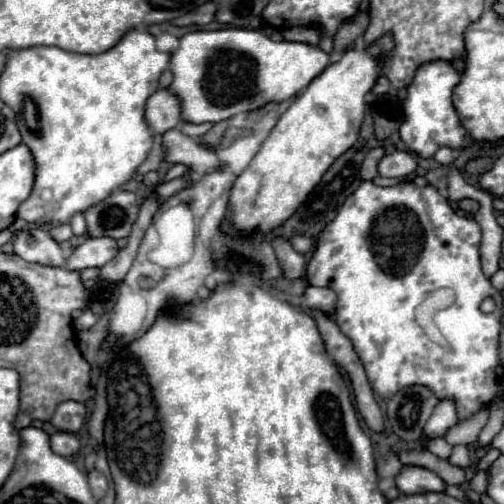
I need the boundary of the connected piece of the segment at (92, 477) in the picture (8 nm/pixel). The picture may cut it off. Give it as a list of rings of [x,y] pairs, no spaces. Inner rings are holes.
[[[92,470],[92,472],[88,474],[88,482],[90,482],[92,494],[94,494],[98,500],[106,496],[106,492],[108,492],[108,480],[106,480],[98,470]]]

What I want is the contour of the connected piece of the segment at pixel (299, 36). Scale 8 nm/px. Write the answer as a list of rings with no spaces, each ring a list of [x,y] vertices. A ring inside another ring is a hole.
[[[294,26],[294,28],[288,28],[284,32],[284,38],[286,40],[294,40],[294,42],[314,42],[318,44],[318,32],[314,28],[308,28],[308,26]]]

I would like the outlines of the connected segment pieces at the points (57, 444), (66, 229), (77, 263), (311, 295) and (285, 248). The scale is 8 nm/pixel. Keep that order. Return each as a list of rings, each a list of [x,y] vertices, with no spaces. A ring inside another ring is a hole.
[[[56,432],[56,434],[52,434],[50,436],[50,444],[52,444],[52,450],[56,454],[66,456],[66,458],[78,454],[78,450],[80,450],[80,440],[74,434],[70,434],[70,432]]]
[[[70,224],[54,226],[54,228],[50,230],[50,234],[52,234],[52,238],[54,238],[54,240],[58,240],[58,242],[64,242],[64,240],[68,240],[68,238],[72,238],[72,236],[74,236],[74,234],[72,234]]]
[[[110,236],[86,238],[66,260],[68,270],[84,270],[90,266],[102,268],[118,254],[118,242]]]
[[[308,286],[300,298],[300,306],[310,310],[322,310],[322,312],[332,312],[336,306],[336,294],[330,288],[318,288],[318,286]]]
[[[284,238],[274,240],[274,252],[282,270],[282,276],[286,280],[296,280],[304,276],[304,268],[306,268],[306,256],[298,254],[290,242],[286,242]]]

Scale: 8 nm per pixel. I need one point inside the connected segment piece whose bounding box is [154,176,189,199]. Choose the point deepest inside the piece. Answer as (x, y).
(168, 189)

